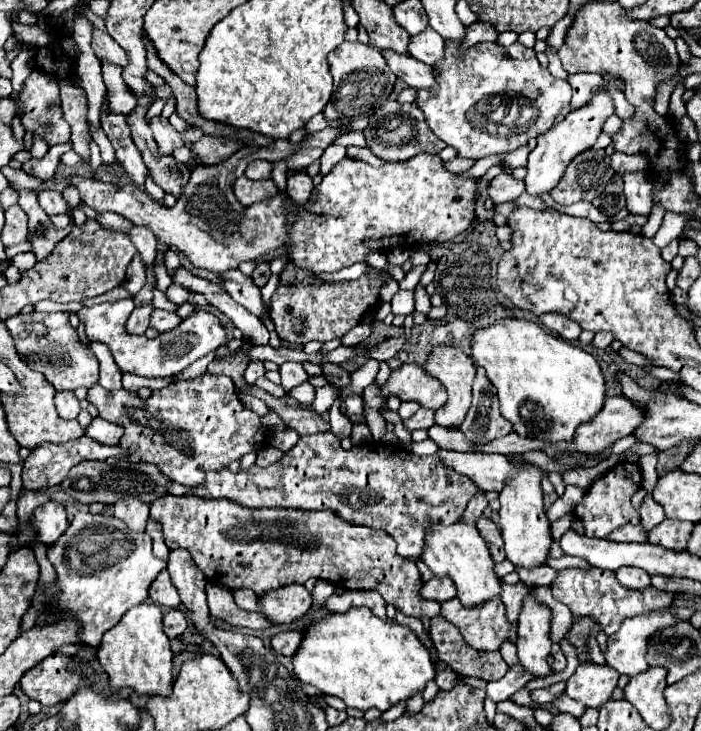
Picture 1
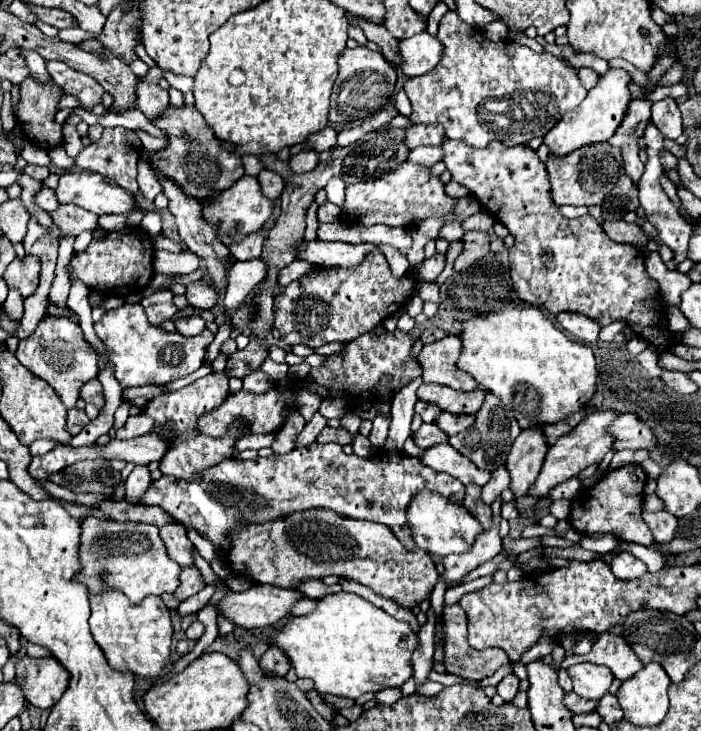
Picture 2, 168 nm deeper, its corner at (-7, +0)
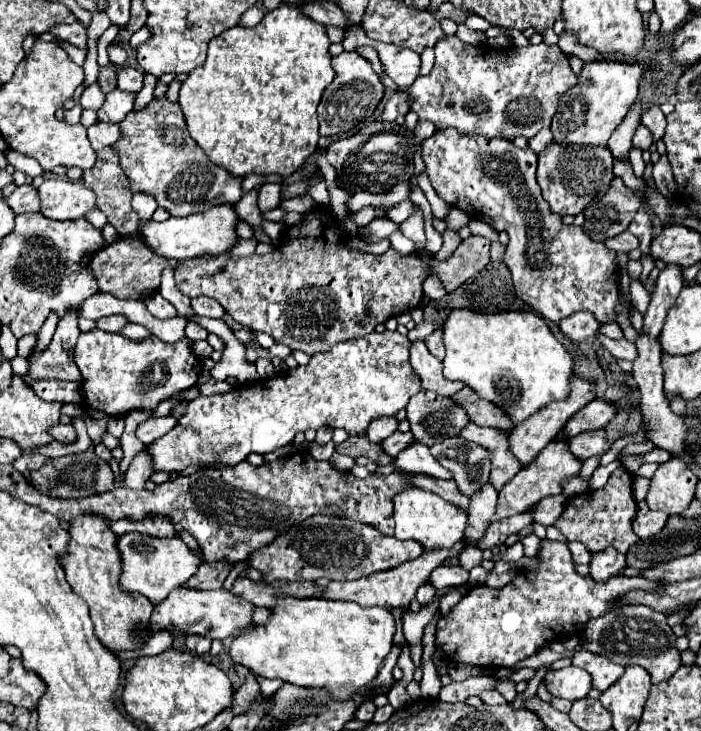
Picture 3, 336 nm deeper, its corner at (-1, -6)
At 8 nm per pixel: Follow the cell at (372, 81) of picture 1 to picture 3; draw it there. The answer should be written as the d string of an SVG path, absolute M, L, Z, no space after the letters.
M356 51L352 53L340 53L332 59L332 67L336 71L334 83L328 85L328 89L322 95L322 101L318 105L318 121L320 121L320 135L338 135L348 133L356 125L364 123L384 95L384 85L380 83L378 75L372 71L370 63L360 57Z

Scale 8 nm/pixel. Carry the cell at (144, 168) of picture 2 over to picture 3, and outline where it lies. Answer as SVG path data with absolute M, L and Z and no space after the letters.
M136 193L136 195L132 197L132 209L138 213L138 217L140 217L142 221L152 219L152 215L154 215L156 207L158 207L158 203L156 203L156 199L152 199L150 195Z

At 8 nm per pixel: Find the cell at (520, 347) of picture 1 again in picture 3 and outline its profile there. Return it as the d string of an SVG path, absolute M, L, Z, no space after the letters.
M452 309L442 325L442 343L446 347L444 377L464 381L480 397L496 403L518 425L550 401L562 401L570 393L570 377L574 375L572 355L550 333L542 317L530 311L476 313L470 309Z

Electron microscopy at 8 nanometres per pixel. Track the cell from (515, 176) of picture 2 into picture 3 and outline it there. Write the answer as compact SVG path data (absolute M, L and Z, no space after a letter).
M452 129L436 131L432 137L424 139L422 159L426 163L426 175L430 185L448 205L466 211L472 219L486 221L496 231L506 231L510 243L506 247L504 263L512 273L512 283L516 295L530 305L544 319L560 323L560 319L588 309L596 315L600 323L608 319L616 319L614 307L618 303L618 267L614 265L616 253L606 249L604 243L592 241L582 233L580 227L564 225L562 217L552 213L548 203L544 201L540 187L536 183L536 153L530 147L516 147L512 141L504 137L482 137L482 135L464 135Z

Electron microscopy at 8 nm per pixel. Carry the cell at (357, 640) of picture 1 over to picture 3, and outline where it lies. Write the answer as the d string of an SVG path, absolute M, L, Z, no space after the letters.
M278 595L278 603L270 609L272 615L264 625L242 631L230 645L230 659L248 667L252 673L266 679L282 679L302 687L326 687L334 699L350 699L360 687L370 683L384 657L390 653L394 637L394 617L382 607L360 607L348 601L330 599L296 599Z

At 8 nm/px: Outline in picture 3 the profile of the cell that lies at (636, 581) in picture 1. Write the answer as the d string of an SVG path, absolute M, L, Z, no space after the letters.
M608 547L608 549L592 555L590 575L596 581L604 581L604 579L618 575L624 567L626 567L626 557L620 551L616 551L614 547Z

